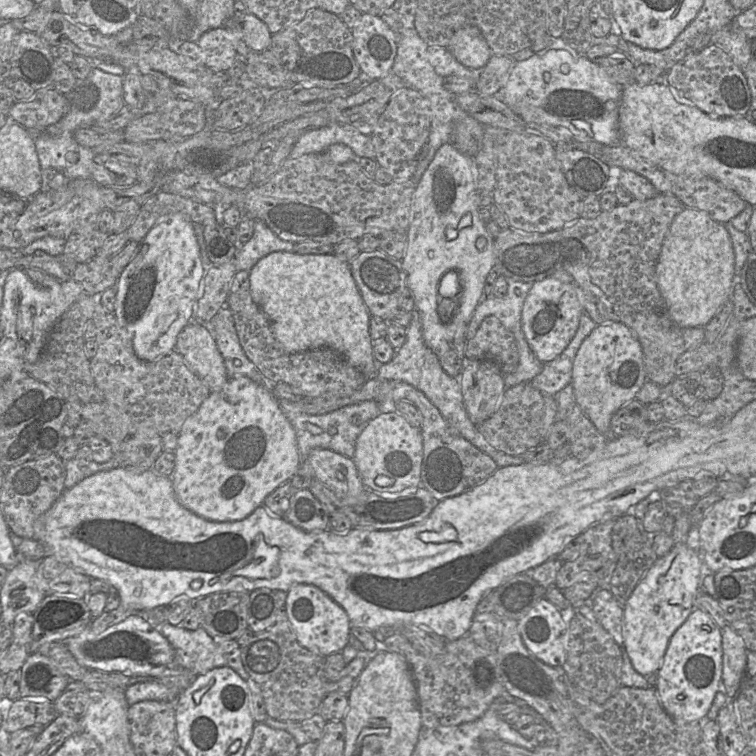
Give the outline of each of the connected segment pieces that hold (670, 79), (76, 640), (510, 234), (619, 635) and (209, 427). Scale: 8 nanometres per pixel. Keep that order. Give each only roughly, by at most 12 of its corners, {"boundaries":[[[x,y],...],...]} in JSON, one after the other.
{"boundaries":[[[714,45],[670,67],[680,103],[713,117],[745,116],[742,69]],[[139,615],[64,643],[89,670],[149,677],[175,651]],[[619,204],[548,233],[502,229],[504,277],[576,286],[595,323],[620,322],[666,387],[706,343],[670,319],[656,282],[684,207]],[[606,588],[591,600],[602,627],[624,645],[624,608]],[[211,391],[178,434],[180,503],[247,518],[303,458],[274,395]]]}

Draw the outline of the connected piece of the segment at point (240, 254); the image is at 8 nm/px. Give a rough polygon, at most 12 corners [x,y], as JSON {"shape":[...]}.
{"shape":[[255,219],[251,239],[238,247],[236,271],[250,271],[273,252],[294,252],[297,243],[280,239]]}

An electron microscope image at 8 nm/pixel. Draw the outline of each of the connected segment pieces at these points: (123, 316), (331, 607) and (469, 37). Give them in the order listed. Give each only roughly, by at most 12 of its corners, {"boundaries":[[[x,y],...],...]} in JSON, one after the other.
{"boundaries":[[[161,217],[118,276],[139,359],[176,351],[205,272],[191,219]],[[299,583],[284,610],[301,646],[341,653],[346,611],[319,587]],[[475,26],[447,47],[463,66],[483,68],[493,55]]]}

